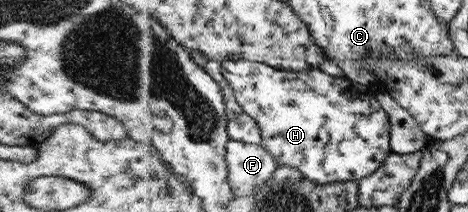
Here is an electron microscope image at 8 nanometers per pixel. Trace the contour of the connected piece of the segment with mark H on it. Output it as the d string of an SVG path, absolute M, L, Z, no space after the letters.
M240 59L224 62L222 68L223 76L235 91L238 103L246 113L254 117L256 124L260 126L263 138L261 144L279 161L280 166L299 168L301 172L304 172L304 175L320 184L338 181L360 181L362 178L368 177L374 174L375 171L378 171L379 167L383 165L384 160L387 160L387 155L391 153L388 143L388 131L390 131L390 126L388 126L388 112L381 106L376 93L368 92L367 85L357 85L347 76L332 77L332 75L328 75L328 73L324 73L324 71L320 71L318 68L306 71L286 71L264 63Z

